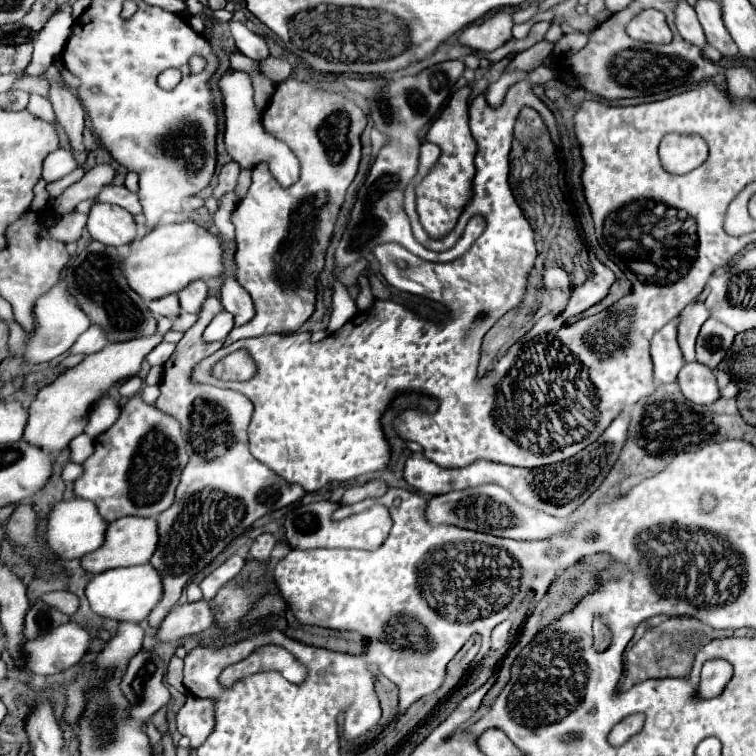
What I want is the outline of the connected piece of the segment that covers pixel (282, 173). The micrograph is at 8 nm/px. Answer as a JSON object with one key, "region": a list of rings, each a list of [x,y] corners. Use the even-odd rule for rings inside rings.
{"region":[[[226,71],[218,87],[222,91],[222,101],[224,101],[224,143],[226,143],[226,153],[240,163],[240,167],[252,169],[258,163],[268,163],[270,173],[276,177],[276,181],[284,187],[290,187],[298,181],[300,175],[300,163],[294,157],[294,153],[286,147],[286,143],[278,141],[270,133],[264,131],[260,115],[254,107],[252,101],[252,77],[246,71]]]}

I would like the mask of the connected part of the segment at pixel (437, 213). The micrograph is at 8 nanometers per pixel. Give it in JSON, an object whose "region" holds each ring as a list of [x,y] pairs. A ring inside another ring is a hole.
{"region":[[[470,87],[458,89],[450,97],[444,111],[432,121],[426,133],[426,141],[438,145],[442,149],[442,155],[438,163],[428,171],[428,175],[420,181],[420,185],[416,185],[416,207],[418,207],[422,227],[434,239],[444,237],[454,229],[462,209],[470,203],[472,197],[476,141],[468,129],[468,95],[470,95]]]}

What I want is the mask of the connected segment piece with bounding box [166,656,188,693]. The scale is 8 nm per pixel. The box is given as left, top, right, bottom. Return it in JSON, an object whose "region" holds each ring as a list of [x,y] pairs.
{"region":[[[177,656],[172,657],[172,661],[169,662],[168,672],[166,674],[167,682],[174,687],[174,689],[178,689],[180,693],[188,693],[186,691],[186,687],[183,685],[183,667],[184,662],[182,659]]]}

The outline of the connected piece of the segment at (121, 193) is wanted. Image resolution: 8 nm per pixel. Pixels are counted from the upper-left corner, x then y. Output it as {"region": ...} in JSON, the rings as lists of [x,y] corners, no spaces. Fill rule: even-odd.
{"region":[[[106,185],[106,189],[102,189],[102,193],[98,195],[98,201],[120,205],[126,211],[130,211],[132,215],[142,213],[142,207],[140,207],[138,197],[134,193],[130,193],[124,185]]]}

